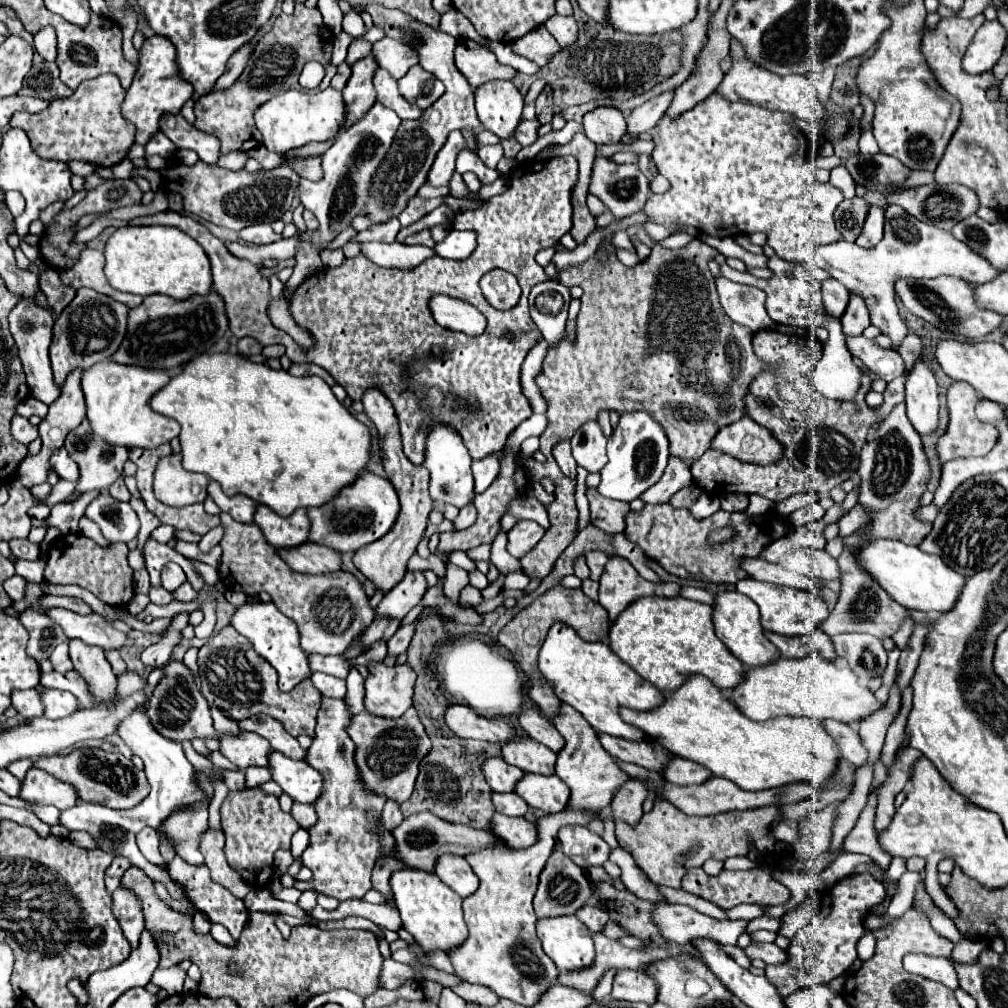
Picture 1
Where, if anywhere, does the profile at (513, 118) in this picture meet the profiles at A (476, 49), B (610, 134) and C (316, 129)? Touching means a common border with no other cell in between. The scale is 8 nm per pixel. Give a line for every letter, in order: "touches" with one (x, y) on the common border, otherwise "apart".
A: touches (492, 80)
B: apart
C: apart

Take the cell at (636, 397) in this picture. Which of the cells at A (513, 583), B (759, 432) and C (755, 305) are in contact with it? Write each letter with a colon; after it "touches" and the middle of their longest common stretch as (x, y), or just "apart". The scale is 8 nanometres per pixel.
A: touches (525, 575)
B: touches (723, 427)
C: touches (726, 313)

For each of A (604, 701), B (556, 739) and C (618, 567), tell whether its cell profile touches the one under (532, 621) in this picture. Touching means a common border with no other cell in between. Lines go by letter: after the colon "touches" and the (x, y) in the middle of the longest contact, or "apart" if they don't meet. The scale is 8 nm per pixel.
A: touches (542, 646)
B: touches (543, 714)
C: touches (606, 612)

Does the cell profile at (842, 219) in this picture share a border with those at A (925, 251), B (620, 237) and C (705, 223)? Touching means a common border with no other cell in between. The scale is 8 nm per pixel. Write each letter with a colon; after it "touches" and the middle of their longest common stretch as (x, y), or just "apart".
A: touches (848, 241)
B: apart
C: touches (834, 220)

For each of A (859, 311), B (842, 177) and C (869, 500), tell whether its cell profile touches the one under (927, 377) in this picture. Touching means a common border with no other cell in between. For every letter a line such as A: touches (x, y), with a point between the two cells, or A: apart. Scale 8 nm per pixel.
A: apart
B: apart
C: touches (905, 409)

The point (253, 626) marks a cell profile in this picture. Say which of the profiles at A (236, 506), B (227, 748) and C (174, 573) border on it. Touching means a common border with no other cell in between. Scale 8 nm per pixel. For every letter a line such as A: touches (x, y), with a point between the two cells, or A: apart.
A: apart
B: apart
C: apart

